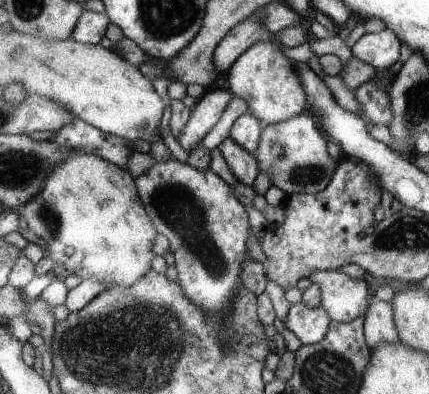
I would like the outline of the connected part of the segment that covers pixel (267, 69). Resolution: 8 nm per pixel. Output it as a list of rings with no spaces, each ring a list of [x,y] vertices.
[[[260,40],[243,51],[226,74],[233,95],[244,99],[249,105],[249,112],[263,125],[268,125],[285,122],[304,111],[305,88],[294,67],[293,60],[286,57],[275,42]]]

